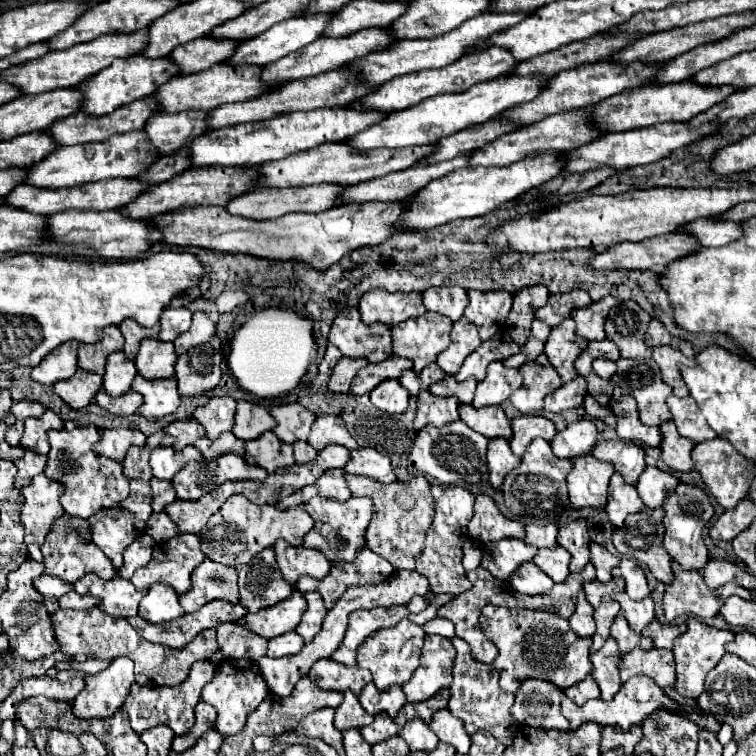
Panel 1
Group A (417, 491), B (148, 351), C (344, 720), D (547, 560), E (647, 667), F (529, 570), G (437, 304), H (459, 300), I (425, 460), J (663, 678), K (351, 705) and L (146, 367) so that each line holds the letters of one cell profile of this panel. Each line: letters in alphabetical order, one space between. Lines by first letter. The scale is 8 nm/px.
A
B L
C K
D
E J
F
G H
I

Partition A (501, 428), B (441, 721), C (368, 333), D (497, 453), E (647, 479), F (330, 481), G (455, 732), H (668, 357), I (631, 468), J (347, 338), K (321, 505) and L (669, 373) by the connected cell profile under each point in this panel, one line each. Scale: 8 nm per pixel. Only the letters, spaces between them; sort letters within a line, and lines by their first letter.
A
B G
C J
D
E
F
H L
I
K

